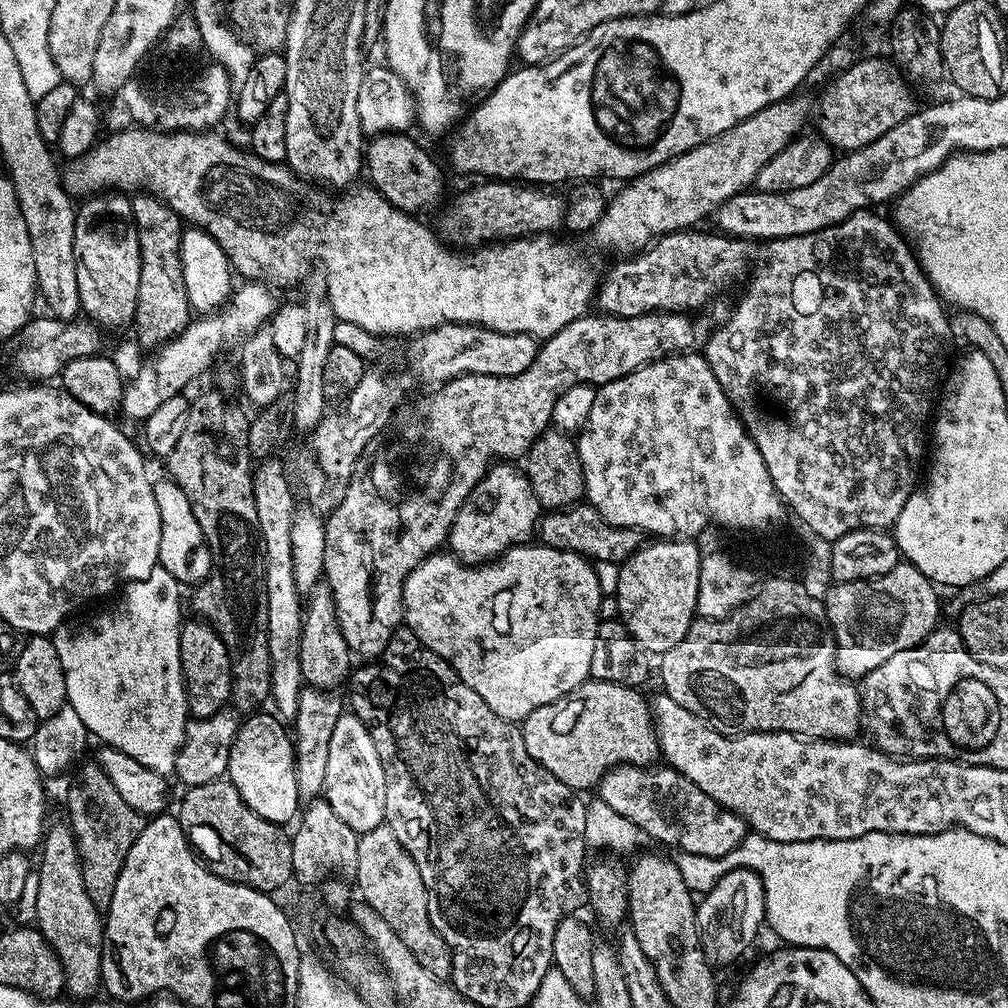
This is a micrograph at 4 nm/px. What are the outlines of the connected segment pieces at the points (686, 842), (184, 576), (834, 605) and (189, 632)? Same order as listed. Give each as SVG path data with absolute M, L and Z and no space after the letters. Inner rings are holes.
M617 764L601 778L598 799L610 810L630 818L645 837L669 844L677 853L689 852L718 858L730 854L749 835L750 829L741 816L735 816L714 798L710 798L690 778L667 766ZM661 767L661 768L660 768Z
M170 478L163 479L157 479L152 485L154 502L158 502L158 514L162 514L162 538L158 541L159 567L165 568L180 585L195 586L211 572L212 552L202 534L202 526L198 526L198 518L194 518L190 498L186 498L182 486Z
M907 562L896 564L890 574L875 580L833 583L823 601L836 639L836 669L856 682L882 666L886 658L894 658L898 650L921 644L941 623L940 596L936 592L937 585Z
M192 618L180 630L180 657L189 713L195 719L205 720L225 711L232 695L232 659L220 635L210 625Z

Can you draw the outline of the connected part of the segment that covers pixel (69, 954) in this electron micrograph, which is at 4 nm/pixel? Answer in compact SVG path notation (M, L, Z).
M67 822L47 825L44 839L39 845L37 916L35 927L58 954L64 971L64 991L73 1001L88 1000L102 988L102 954L104 953L104 920L101 909L90 902L86 882L82 882L80 855L72 825Z

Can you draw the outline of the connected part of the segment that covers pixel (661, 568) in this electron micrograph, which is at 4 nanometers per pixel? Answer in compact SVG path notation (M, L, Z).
M660 538L652 543L656 544L645 543L637 548L633 556L619 565L615 596L619 619L628 627L629 636L645 652L663 654L688 636L692 621L697 619L702 552L688 538Z

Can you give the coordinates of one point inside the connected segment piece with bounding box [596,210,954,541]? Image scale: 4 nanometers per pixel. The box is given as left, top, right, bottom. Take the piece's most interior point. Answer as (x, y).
(841, 329)

